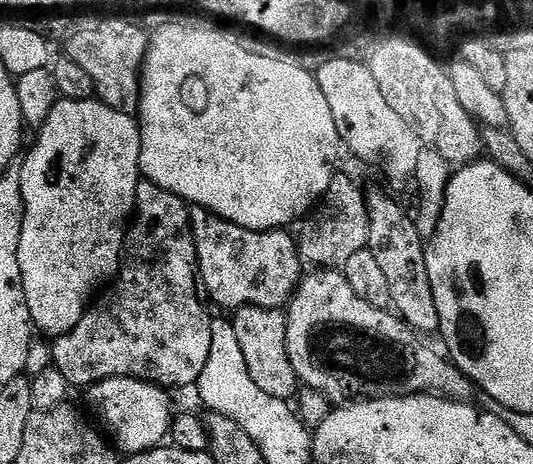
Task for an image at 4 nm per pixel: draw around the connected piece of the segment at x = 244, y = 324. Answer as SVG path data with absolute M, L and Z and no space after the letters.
M239 307L233 312L232 322L236 329L236 342L244 353L244 365L248 365L252 381L256 381L256 385L260 385L260 389L264 389L268 397L293 400L293 395L300 390L300 384L296 369L292 369L292 361L288 357L285 310L272 307Z

